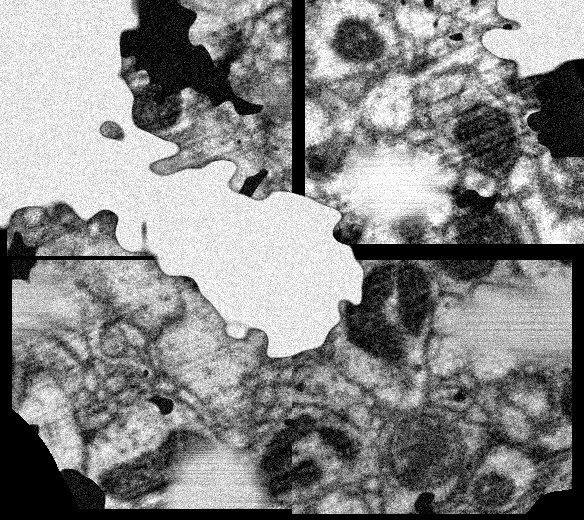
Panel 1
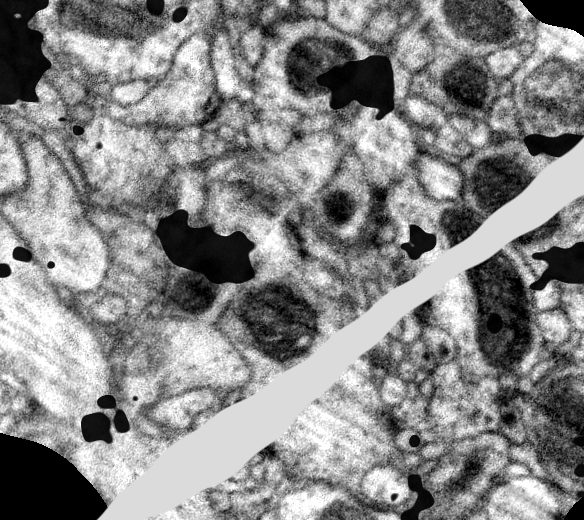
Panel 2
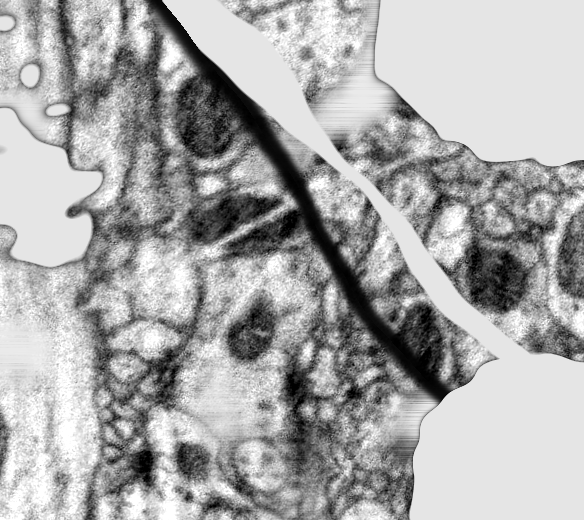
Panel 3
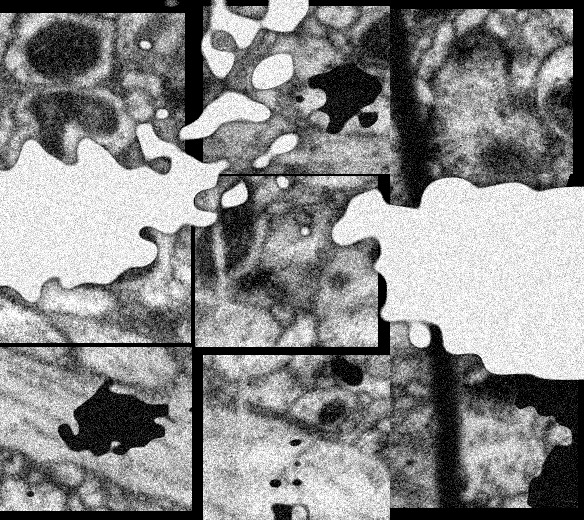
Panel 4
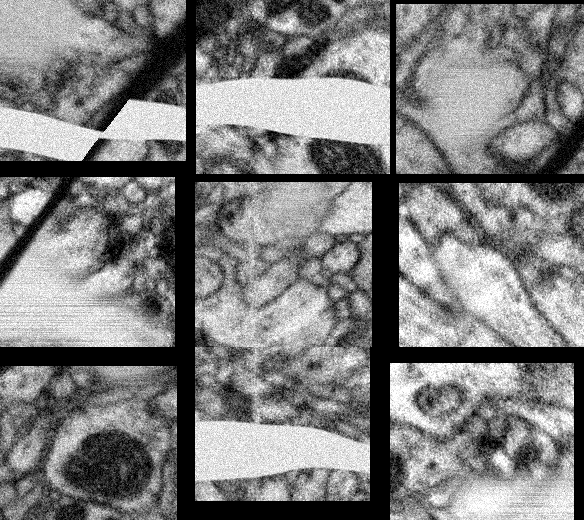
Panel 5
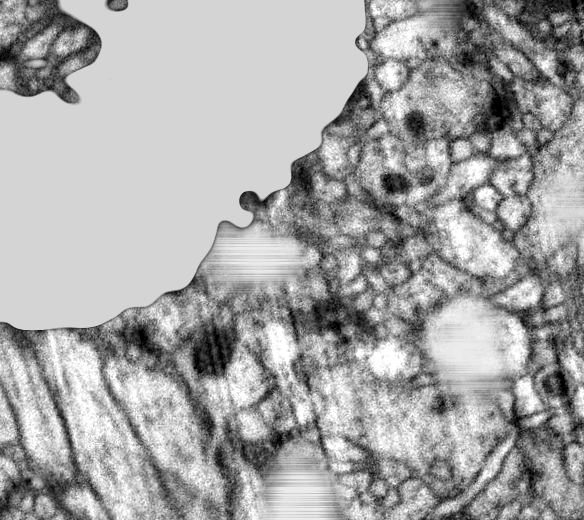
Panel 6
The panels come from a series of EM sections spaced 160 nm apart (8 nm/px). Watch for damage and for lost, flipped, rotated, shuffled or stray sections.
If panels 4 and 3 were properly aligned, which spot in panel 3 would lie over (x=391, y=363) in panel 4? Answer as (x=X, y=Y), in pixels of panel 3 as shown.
(x=179, y=430)

